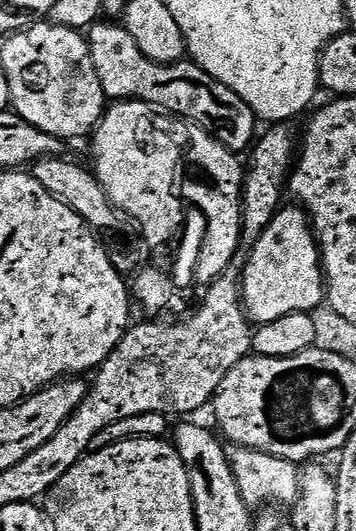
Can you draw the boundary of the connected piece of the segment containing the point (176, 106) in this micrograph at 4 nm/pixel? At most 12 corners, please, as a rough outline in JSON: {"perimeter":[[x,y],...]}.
{"perimeter":[[113,21],[88,28],[109,101],[198,123],[234,153],[259,120],[192,61],[153,63]]}

